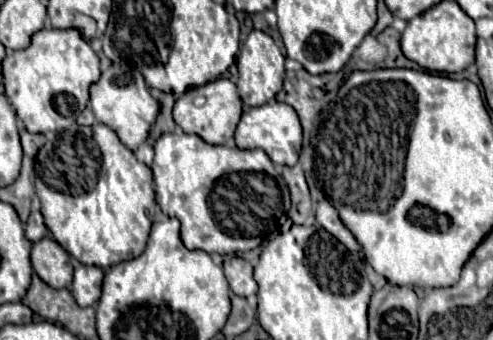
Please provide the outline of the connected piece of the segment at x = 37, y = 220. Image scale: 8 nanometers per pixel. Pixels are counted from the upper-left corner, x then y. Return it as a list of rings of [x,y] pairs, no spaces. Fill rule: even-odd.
[[[37,206],[31,210],[31,216],[29,216],[27,224],[25,224],[25,236],[31,242],[37,242],[37,240],[41,240],[41,238],[47,236],[47,228],[43,224],[43,216],[41,216],[41,212],[39,212]]]

